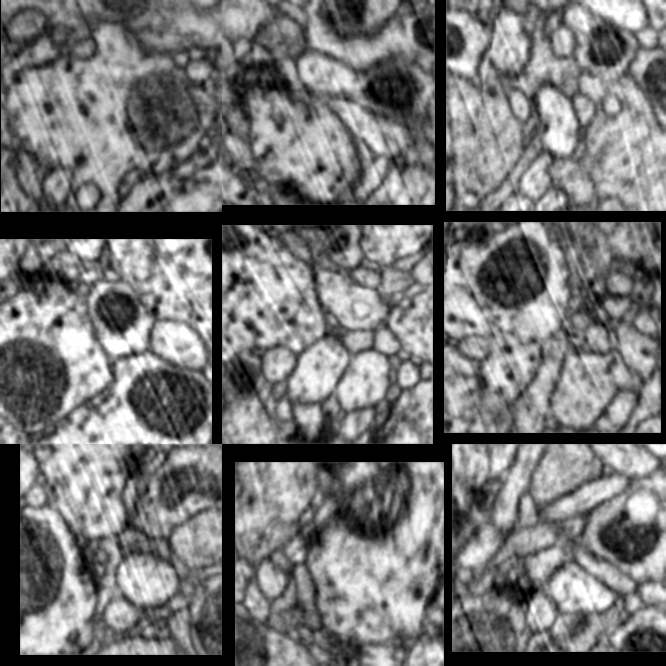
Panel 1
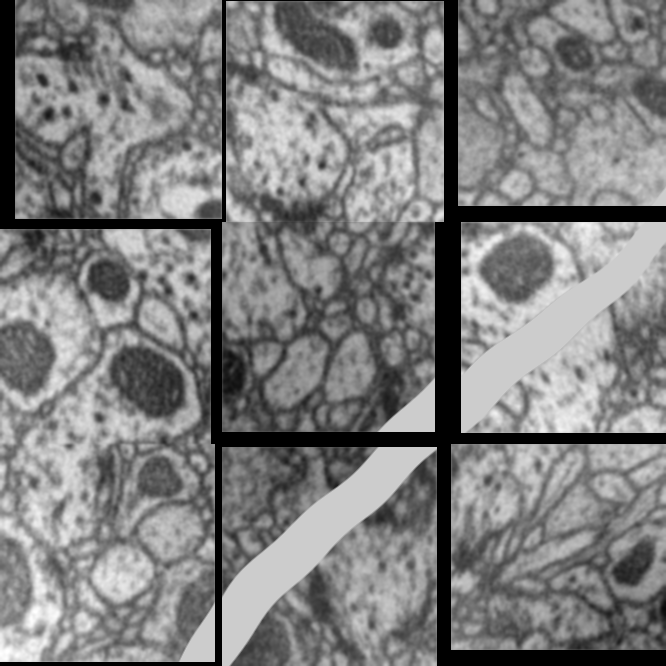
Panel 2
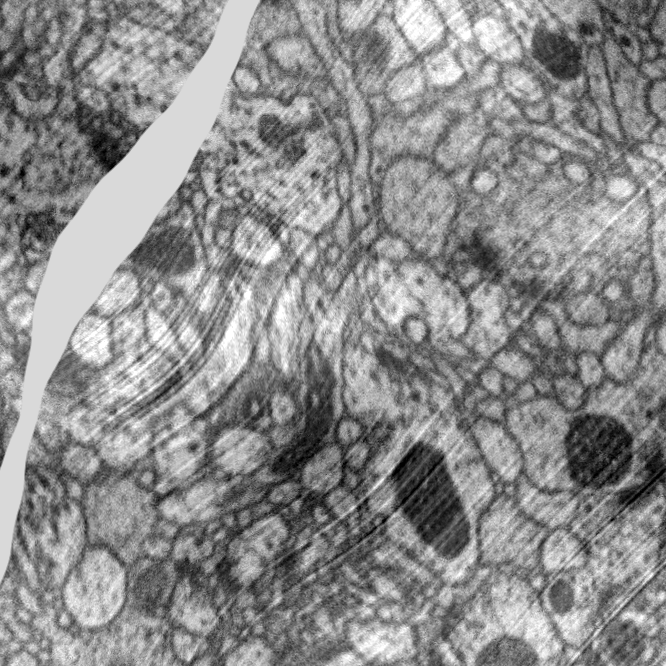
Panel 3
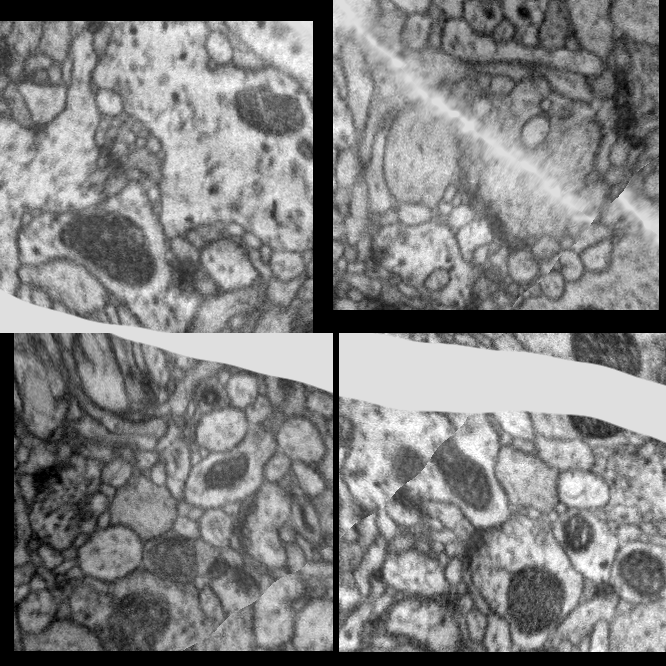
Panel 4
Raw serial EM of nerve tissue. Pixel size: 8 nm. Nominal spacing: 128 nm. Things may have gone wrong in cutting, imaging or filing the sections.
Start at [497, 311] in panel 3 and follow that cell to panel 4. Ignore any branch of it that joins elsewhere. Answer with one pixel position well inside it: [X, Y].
[477, 233]

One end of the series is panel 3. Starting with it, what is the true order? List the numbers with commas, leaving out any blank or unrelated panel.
3, 4, 2, 1

